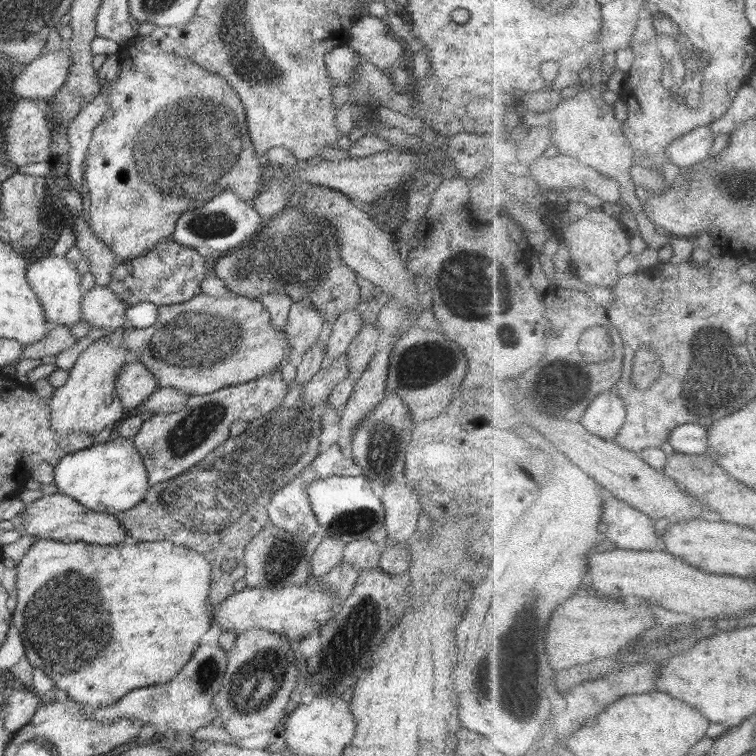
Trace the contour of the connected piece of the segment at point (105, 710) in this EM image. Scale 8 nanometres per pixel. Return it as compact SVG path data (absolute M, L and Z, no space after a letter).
M200 646L172 680L131 690L114 704L88 708L86 715L98 723L112 723L124 718L138 719L142 721L144 730L158 728L158 734L164 734L164 724L174 732L204 732L211 727L212 720L219 716L218 707L213 704L213 700L222 686L226 669L227 652L224 649Z

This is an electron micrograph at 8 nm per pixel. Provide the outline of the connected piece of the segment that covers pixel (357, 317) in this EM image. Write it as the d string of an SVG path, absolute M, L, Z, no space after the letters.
M356 307L344 311L338 316L332 326L329 339L326 341L326 360L329 362L340 357L342 353L347 353L349 344L356 336L362 325L362 314Z

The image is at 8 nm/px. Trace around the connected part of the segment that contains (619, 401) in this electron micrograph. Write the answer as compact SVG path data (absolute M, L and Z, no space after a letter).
M604 391L592 402L584 424L590 432L609 441L617 440L620 431L626 426L628 407L619 392Z

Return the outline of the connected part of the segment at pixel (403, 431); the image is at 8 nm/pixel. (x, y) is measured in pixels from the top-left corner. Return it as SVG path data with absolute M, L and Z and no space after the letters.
M394 393L387 395L359 424L360 427L356 427L352 435L351 447L352 459L364 471L362 476L365 476L371 484L385 485L398 480L402 474L400 470L404 468L406 446L410 442L411 429L414 427L410 409L404 403L404 399Z

